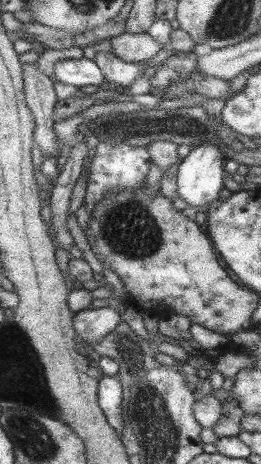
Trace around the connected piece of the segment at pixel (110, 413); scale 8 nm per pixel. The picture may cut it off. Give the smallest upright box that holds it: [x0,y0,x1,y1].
[97,375,126,439]

